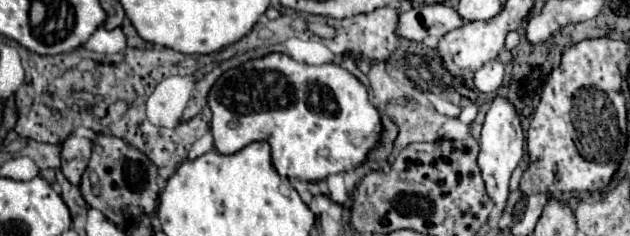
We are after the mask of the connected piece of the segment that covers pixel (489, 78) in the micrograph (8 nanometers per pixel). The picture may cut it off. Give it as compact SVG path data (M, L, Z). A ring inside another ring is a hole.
M492 60L474 72L474 86L484 94L496 92L502 86L502 82L504 82L504 66L498 60Z

